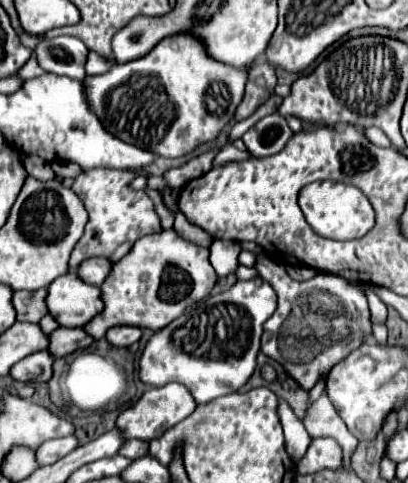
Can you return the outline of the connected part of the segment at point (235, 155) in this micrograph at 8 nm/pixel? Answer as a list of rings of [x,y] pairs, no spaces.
[[[228,145],[228,147],[224,147],[224,149],[216,155],[214,167],[222,165],[222,163],[228,163],[228,161],[242,161],[242,159],[250,159],[250,157],[252,157],[252,155],[250,155],[248,151],[240,151],[240,149],[236,149],[234,145]]]

